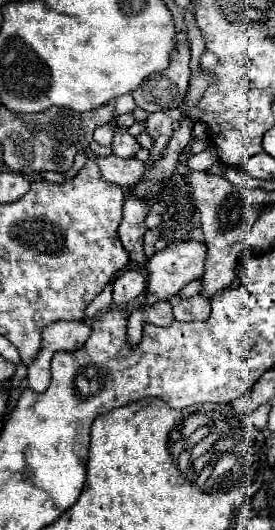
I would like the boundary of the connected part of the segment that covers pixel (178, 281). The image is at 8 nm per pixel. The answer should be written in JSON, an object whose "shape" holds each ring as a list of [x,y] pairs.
{"shape":[[[181,240],[161,252],[155,252],[147,262],[147,274],[149,274],[149,288],[147,288],[147,304],[155,304],[159,300],[167,300],[171,294],[181,292],[191,280],[203,276],[207,258],[207,248],[203,242],[197,240]]]}

